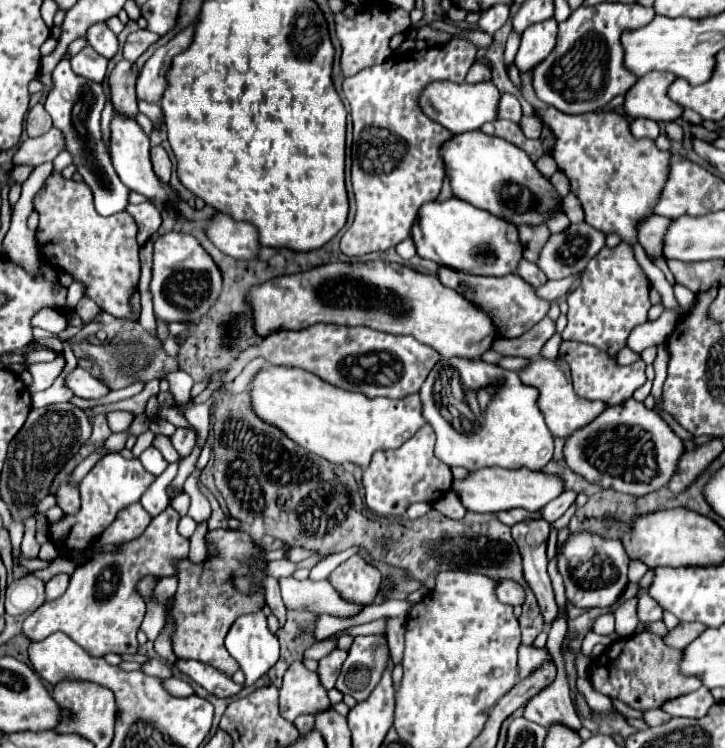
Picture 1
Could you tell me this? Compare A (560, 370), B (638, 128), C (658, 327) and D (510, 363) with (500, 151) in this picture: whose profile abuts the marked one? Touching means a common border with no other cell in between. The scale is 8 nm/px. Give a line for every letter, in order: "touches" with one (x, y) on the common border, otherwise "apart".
A: apart
B: apart
C: apart
D: apart

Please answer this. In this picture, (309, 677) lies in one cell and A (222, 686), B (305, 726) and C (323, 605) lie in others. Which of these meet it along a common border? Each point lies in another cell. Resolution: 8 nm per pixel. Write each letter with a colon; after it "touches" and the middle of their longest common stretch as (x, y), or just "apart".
A: apart
B: touches (302, 714)
C: apart

